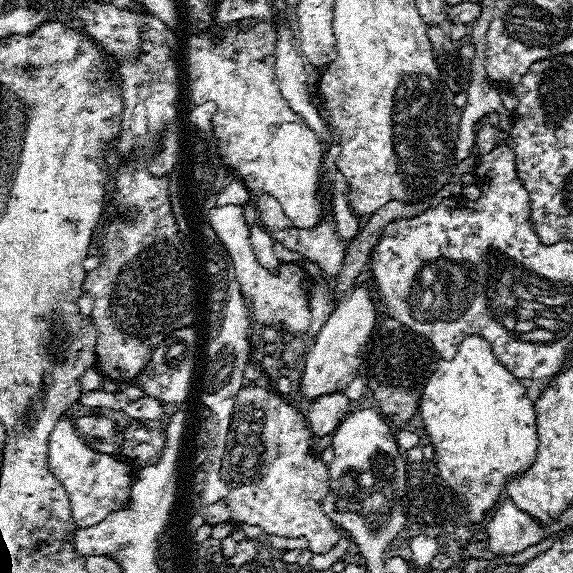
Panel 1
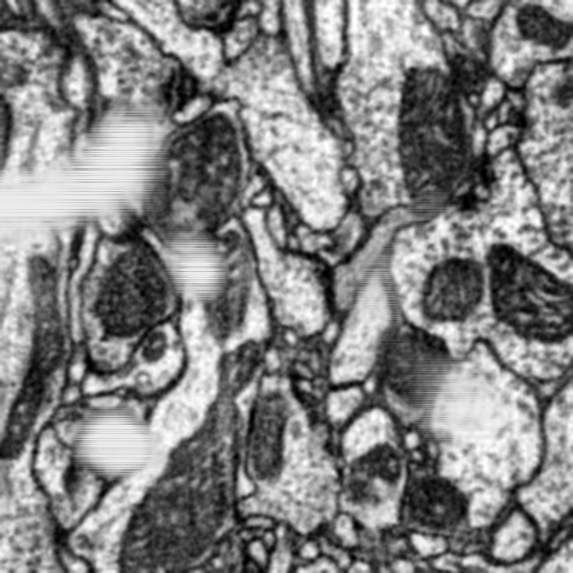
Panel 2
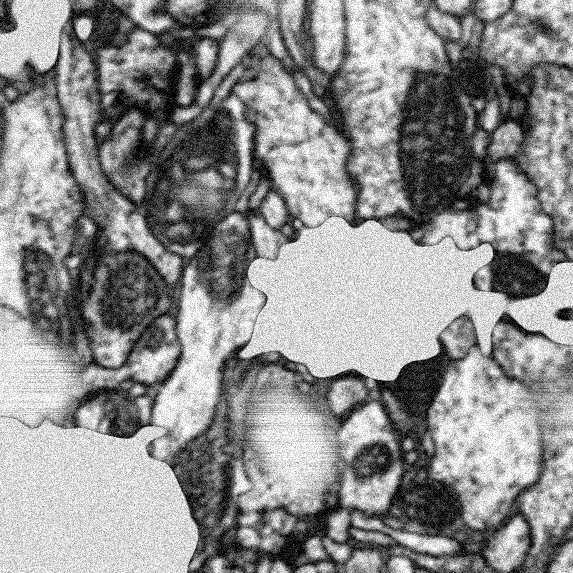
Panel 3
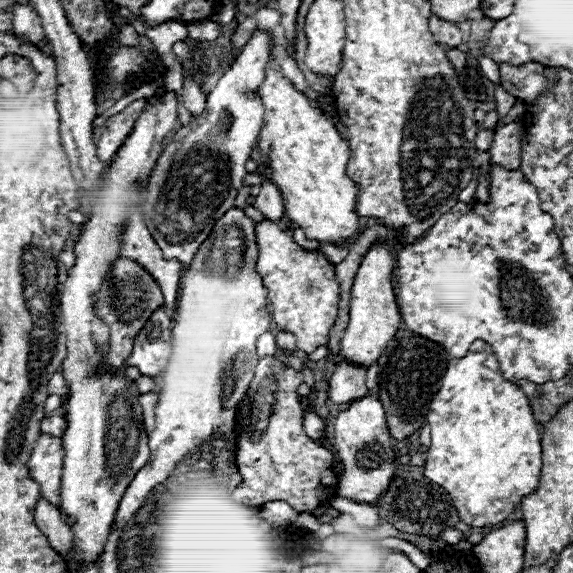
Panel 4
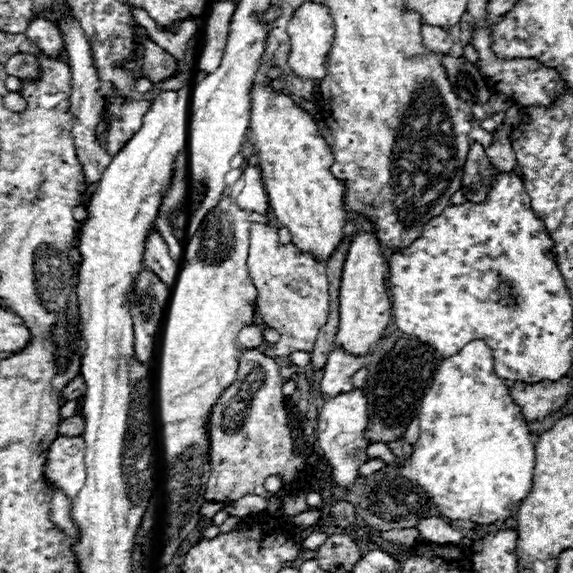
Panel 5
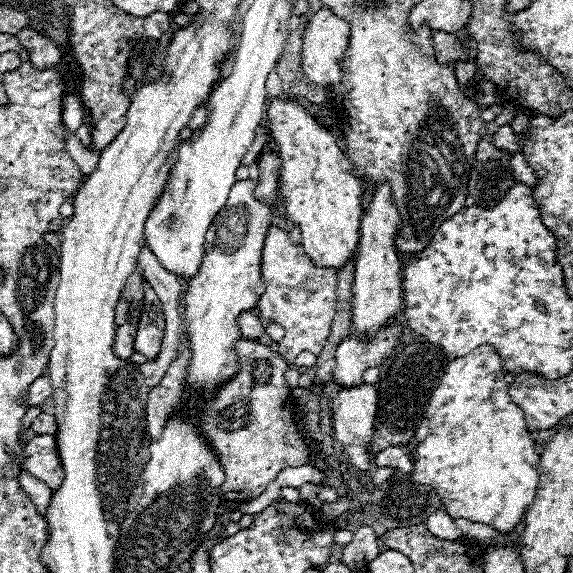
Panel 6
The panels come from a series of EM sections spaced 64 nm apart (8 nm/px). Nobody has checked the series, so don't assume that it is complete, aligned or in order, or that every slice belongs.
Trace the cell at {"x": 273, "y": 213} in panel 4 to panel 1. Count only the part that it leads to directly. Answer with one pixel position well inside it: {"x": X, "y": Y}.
{"x": 264, "y": 244}

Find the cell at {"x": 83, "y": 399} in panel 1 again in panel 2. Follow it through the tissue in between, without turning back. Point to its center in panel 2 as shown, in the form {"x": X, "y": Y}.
{"x": 100, "y": 403}

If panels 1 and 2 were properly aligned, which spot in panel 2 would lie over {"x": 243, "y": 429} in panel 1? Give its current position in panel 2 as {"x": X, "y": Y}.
{"x": 267, "y": 427}

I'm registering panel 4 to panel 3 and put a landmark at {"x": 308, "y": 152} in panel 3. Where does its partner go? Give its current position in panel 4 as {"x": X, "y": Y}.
{"x": 308, "y": 152}

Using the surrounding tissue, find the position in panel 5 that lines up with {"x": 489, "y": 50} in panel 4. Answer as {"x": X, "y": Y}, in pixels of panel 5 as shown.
{"x": 482, "y": 50}

